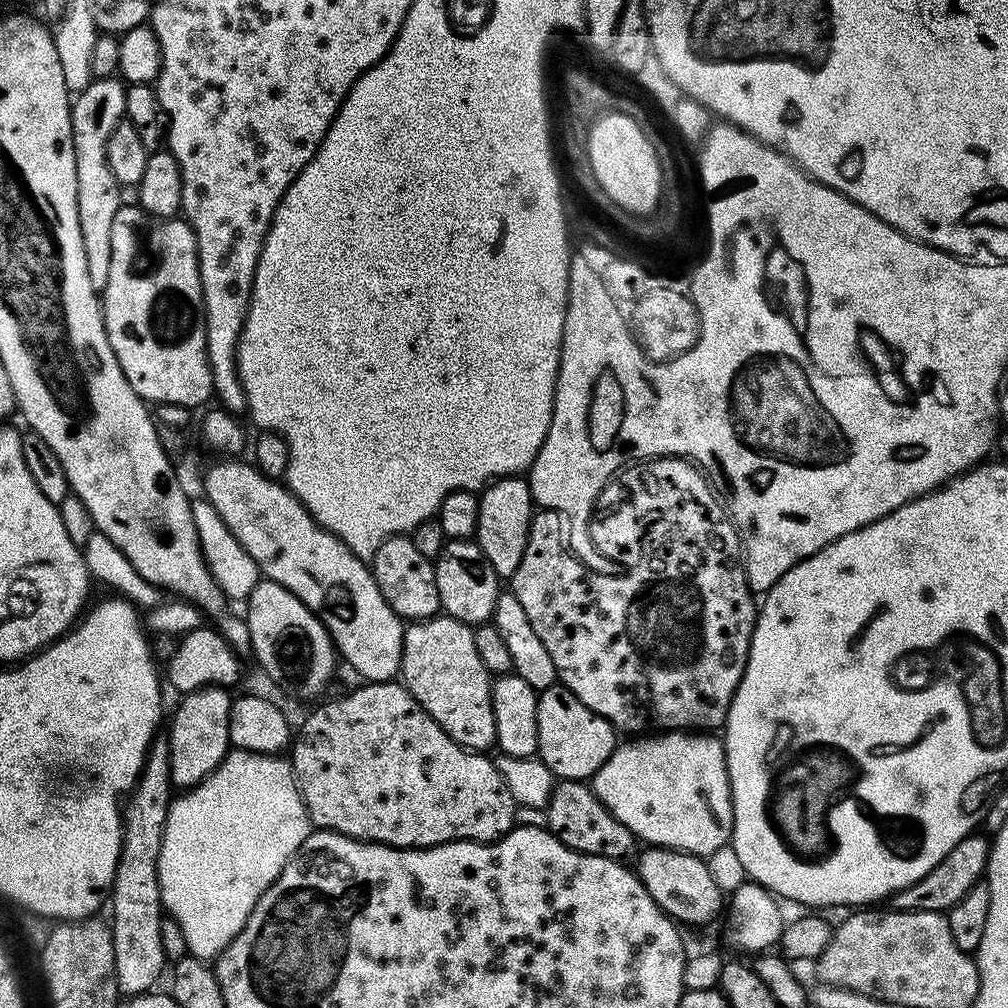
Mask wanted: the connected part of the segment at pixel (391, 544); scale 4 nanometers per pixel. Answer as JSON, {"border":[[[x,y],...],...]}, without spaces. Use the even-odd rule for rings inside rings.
{"border":[[[411,535],[392,536],[373,554],[370,567],[372,576],[378,582],[378,590],[382,590],[382,598],[405,622],[430,620],[441,611],[438,598],[438,582],[436,581],[436,565],[421,554],[412,541]]]}

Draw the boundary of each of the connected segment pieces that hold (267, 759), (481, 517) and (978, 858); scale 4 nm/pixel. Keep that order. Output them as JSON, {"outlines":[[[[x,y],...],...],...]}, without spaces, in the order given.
{"outlines":[[[[244,750],[229,751],[224,761],[205,780],[190,789],[181,791],[173,799],[172,805],[168,808],[162,850],[158,858],[158,882],[160,883],[160,903],[163,911],[179,924],[188,943],[188,952],[201,958],[219,956],[220,951],[239,934],[249,914],[254,910],[256,899],[276,881],[280,871],[288,865],[288,860],[300,849],[310,831],[308,811],[304,809],[304,800],[300,796],[300,787],[296,785],[296,775],[292,772],[291,763],[287,759],[279,760],[276,756],[263,756],[260,752],[240,751]]],[[[523,475],[502,476],[492,481],[479,493],[478,526],[474,537],[480,545],[486,562],[496,571],[497,577],[511,578],[526,554],[528,535],[534,515],[534,501],[527,479]]],[[[973,834],[962,838],[934,870],[927,872],[918,882],[906,886],[902,891],[891,897],[891,907],[898,912],[938,912],[947,913],[970,890],[970,886],[981,883],[982,877],[988,870],[988,853],[990,851],[989,837]]]]}

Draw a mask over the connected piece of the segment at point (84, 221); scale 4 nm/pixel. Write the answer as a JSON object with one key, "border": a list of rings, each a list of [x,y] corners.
{"border":[[[93,79],[92,83],[81,92],[75,93],[71,101],[72,141],[74,142],[74,162],[76,163],[76,201],[78,202],[78,226],[82,230],[82,250],[86,250],[86,274],[90,274],[90,282],[94,290],[103,293],[106,282],[110,278],[110,229],[114,226],[114,214],[122,207],[120,200],[121,185],[117,184],[114,174],[106,158],[106,146],[110,142],[110,134],[114,134],[116,125],[125,115],[125,85],[119,79]]]}

